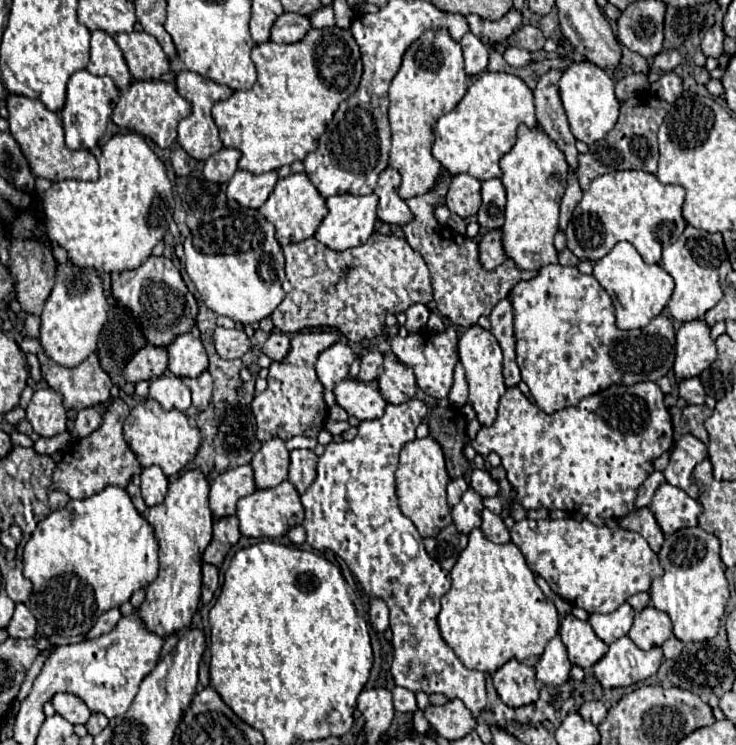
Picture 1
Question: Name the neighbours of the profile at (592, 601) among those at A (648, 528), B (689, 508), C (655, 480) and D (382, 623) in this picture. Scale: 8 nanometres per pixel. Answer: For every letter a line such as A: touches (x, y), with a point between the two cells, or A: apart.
A: touches (641, 537)
B: apart
C: apart
D: apart

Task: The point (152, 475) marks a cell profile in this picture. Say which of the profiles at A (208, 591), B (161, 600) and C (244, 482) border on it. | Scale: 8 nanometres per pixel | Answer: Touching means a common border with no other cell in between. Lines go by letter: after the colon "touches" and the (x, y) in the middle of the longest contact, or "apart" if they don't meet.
A: apart
B: touches (163, 498)
C: apart

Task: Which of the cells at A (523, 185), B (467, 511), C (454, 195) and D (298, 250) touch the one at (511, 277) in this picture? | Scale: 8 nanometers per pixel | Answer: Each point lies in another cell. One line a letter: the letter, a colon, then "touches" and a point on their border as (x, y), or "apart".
A: touches (514, 264)
B: apart
C: touches (447, 189)
D: touches (417, 251)

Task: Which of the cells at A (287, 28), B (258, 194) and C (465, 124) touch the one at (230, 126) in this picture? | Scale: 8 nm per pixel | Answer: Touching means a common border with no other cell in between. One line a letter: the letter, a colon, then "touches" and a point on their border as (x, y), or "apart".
A: touches (290, 43)
B: touches (254, 173)
C: apart

